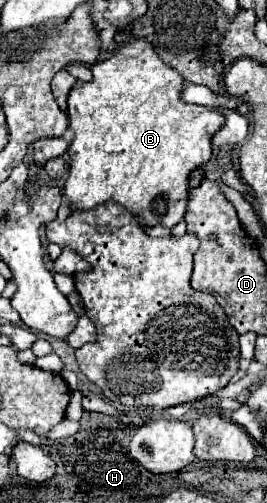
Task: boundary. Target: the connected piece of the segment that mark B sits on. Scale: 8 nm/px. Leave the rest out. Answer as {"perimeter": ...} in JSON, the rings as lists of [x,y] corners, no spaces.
{"perimeter":[[[122,29],[120,31],[120,43],[122,47],[116,49],[112,53],[110,59],[106,61],[98,61],[90,67],[92,71],[92,81],[84,83],[84,81],[78,81],[74,87],[72,87],[72,93],[68,97],[68,119],[70,119],[70,127],[74,131],[74,139],[68,147],[68,155],[72,159],[70,163],[70,173],[68,173],[68,181],[66,181],[66,197],[68,197],[68,203],[72,209],[92,209],[100,203],[106,203],[106,201],[114,201],[122,207],[126,207],[130,213],[134,213],[134,217],[140,221],[140,223],[146,223],[146,225],[158,225],[158,223],[164,223],[166,227],[174,227],[182,217],[184,217],[184,211],[186,211],[186,197],[188,197],[188,177],[190,173],[206,163],[210,157],[212,157],[212,135],[224,125],[224,115],[216,109],[208,109],[208,107],[200,107],[200,105],[190,105],[190,103],[184,103],[180,93],[182,93],[182,87],[184,87],[184,77],[180,73],[176,73],[170,65],[166,65],[160,55],[152,49],[152,45],[148,45],[148,41],[144,39],[136,39],[132,37],[130,29]]]}

